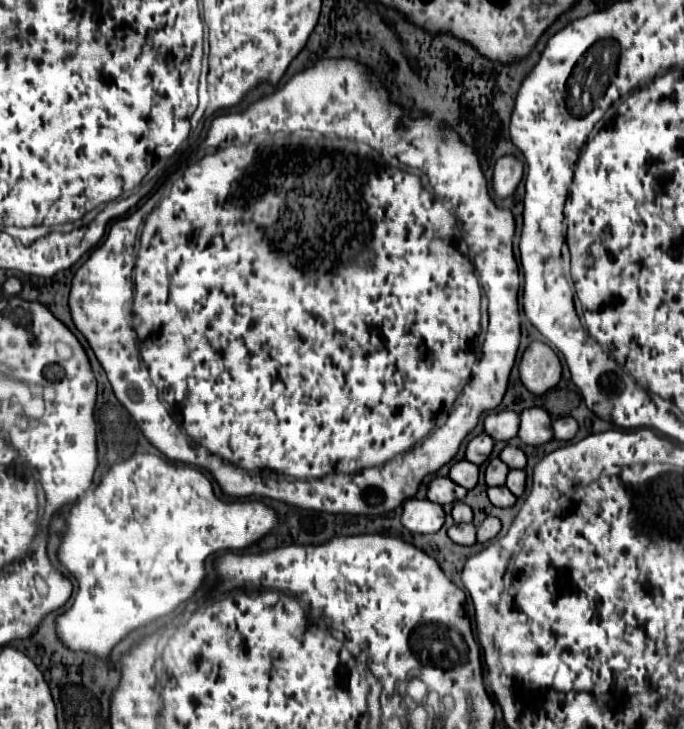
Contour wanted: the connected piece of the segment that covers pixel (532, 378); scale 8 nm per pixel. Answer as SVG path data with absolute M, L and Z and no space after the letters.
M533 341L527 347L527 351L523 353L519 373L521 373L523 385L531 393L541 395L559 383L561 361L549 345L545 345L541 341Z

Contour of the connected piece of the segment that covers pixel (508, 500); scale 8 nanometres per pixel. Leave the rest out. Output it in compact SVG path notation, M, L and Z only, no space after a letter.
M489 487L487 495L495 507L513 507L517 503L517 497L507 487Z

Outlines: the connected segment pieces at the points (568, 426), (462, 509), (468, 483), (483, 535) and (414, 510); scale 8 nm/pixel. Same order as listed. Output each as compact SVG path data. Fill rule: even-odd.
M559 417L557 421L553 421L553 435L555 439L563 439L563 441L569 441L575 437L579 425L573 417Z
M455 503L453 505L453 519L455 523L469 523L473 519L473 513L471 513L471 507L467 503Z
M459 461L451 467L449 477L465 489L473 489L477 485L477 479L479 479L479 467L475 463L469 463L469 461Z
M487 517L477 529L477 541L487 543L487 541L495 539L499 535L499 531L501 531L501 521L497 517Z
M409 499L403 505L401 521L411 533L437 533L445 523L445 511L427 499Z

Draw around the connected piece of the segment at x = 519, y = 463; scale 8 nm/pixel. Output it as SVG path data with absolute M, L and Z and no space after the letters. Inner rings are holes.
M507 445L503 451L501 451L501 461L505 461L511 469L525 469L525 465L527 465L527 455L521 451L521 449L517 449L517 447L511 447L511 445Z

